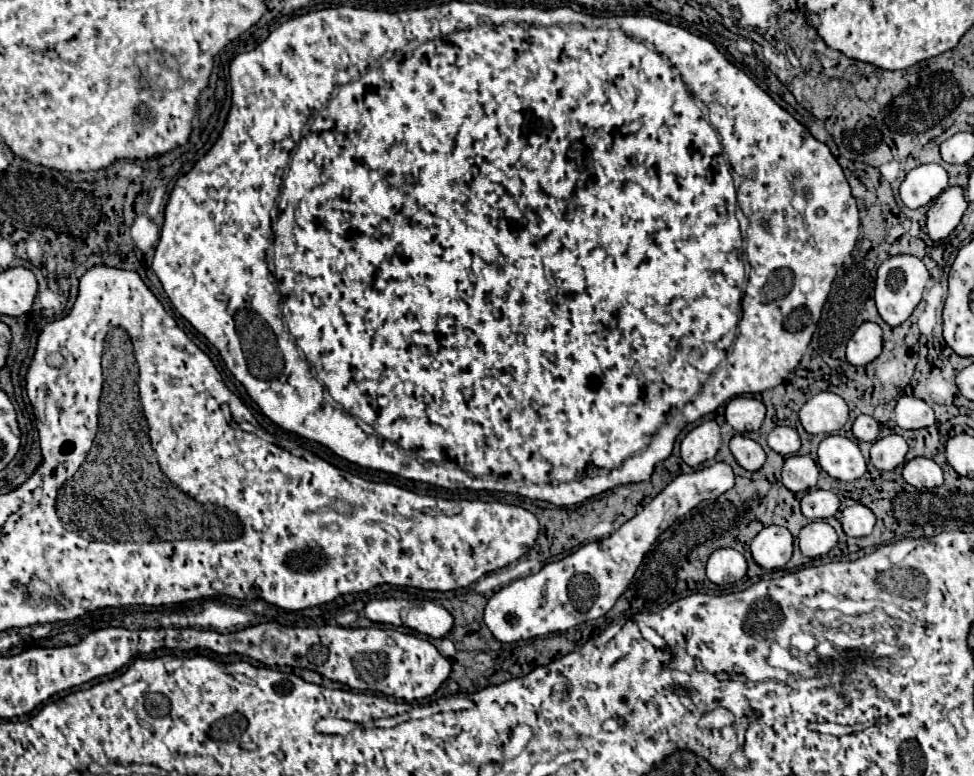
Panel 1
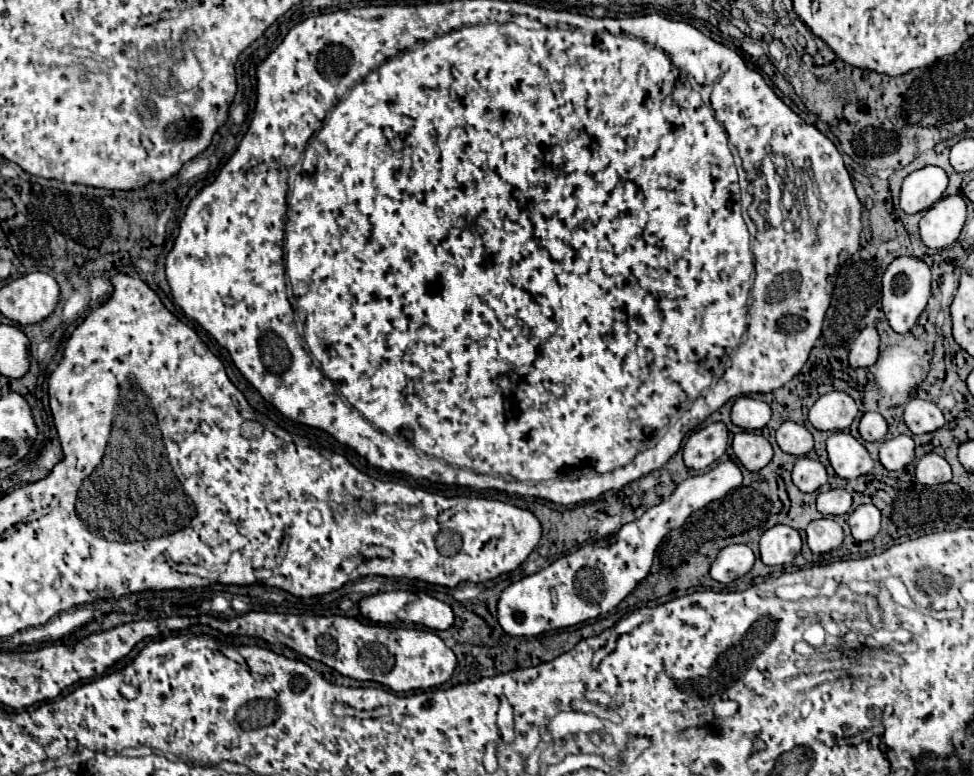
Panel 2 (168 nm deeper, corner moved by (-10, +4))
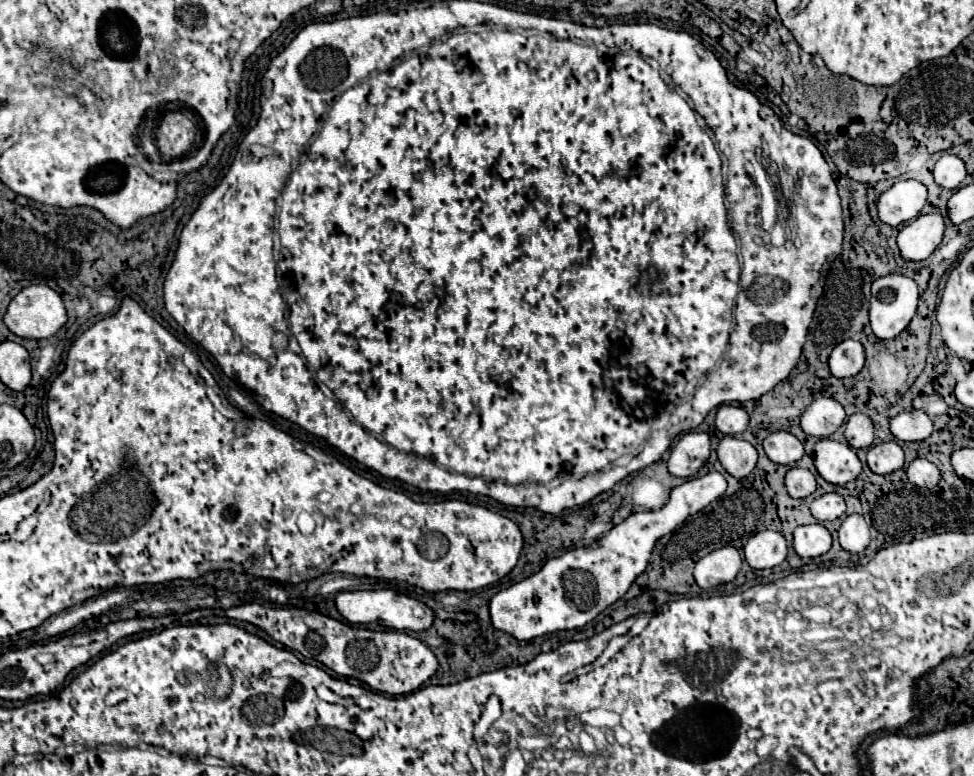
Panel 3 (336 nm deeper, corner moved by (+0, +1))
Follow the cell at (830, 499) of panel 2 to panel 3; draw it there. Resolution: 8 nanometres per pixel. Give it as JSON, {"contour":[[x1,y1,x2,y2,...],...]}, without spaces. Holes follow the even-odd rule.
{"contour":[[823,494,821,498,811,502,811,514,823,522,823,520,837,520,845,516,845,504,839,494]]}

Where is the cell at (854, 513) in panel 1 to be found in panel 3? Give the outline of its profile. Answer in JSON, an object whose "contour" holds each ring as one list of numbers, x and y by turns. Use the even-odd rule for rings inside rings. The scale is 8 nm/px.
{"contour":[[851,514,843,520,841,528,839,528,839,544,843,550,859,554,869,546,871,538,869,538,869,526,865,524,863,516,859,514]]}

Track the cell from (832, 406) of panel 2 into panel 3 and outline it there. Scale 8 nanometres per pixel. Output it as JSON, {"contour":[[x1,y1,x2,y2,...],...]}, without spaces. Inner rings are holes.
{"contour":[[819,398,801,414,801,428,815,438,829,438,845,420,843,406,833,398]]}

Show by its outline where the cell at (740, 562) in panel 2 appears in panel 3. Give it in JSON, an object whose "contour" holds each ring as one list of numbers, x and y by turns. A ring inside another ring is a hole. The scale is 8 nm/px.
{"contour":[[723,546,695,564,695,582,701,588,711,588,731,582,741,568,741,556,735,548]]}

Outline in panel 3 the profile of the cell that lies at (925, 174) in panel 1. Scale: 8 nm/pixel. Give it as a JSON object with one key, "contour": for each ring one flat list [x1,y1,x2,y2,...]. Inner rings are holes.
{"contour":[[917,180,895,182,877,200,879,220,889,226,899,226,901,222,915,220,927,200,927,188]]}

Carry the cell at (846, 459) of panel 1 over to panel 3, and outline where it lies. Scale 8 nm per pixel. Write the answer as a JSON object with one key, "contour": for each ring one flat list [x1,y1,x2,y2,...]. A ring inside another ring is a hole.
{"contour":[[823,438,815,444,813,460,821,478,831,484,843,486,861,474,861,462,855,450,829,438]]}

